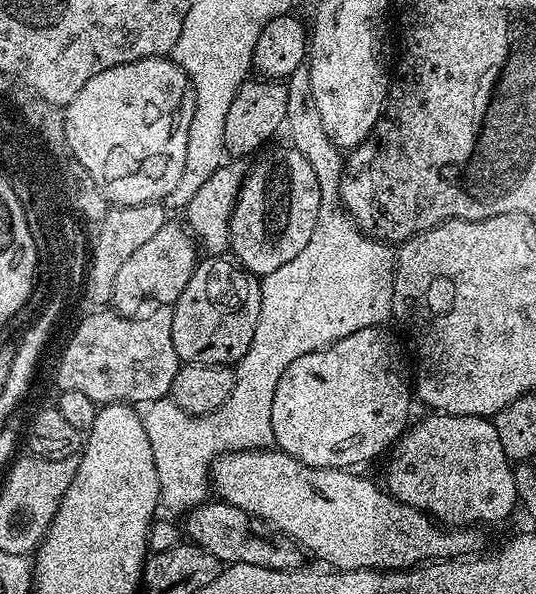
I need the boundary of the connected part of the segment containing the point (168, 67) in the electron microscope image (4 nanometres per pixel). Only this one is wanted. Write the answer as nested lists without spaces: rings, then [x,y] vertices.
[[[159,56],[157,58],[145,58],[136,60],[132,64],[124,64],[116,68],[108,68],[108,72],[100,72],[100,76],[92,76],[88,84],[78,93],[78,102],[65,107],[65,135],[67,141],[72,144],[72,149],[78,150],[78,158],[86,161],[88,172],[94,172],[94,179],[102,182],[104,189],[110,194],[110,198],[119,200],[134,200],[136,204],[144,202],[162,202],[176,188],[180,180],[180,172],[184,172],[184,156],[188,152],[188,136],[186,135],[186,122],[184,121],[184,110],[182,114],[182,101],[188,98],[188,83],[186,74],[169,57]]]

